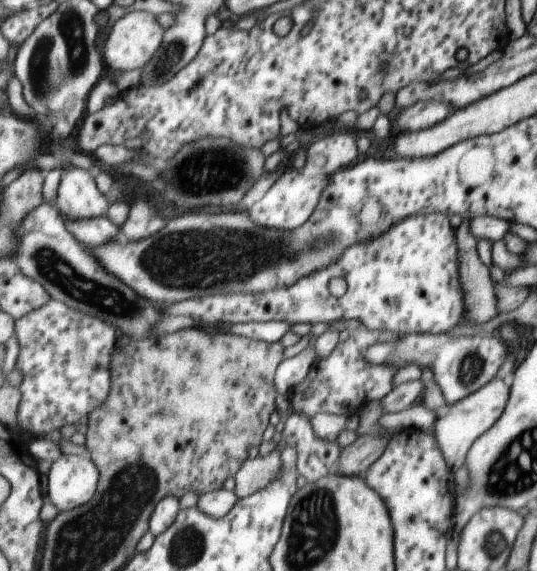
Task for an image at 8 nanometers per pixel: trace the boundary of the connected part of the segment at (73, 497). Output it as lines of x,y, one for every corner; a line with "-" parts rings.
63,454
48,471
49,499
61,513
85,506
99,492
102,472
92,457

